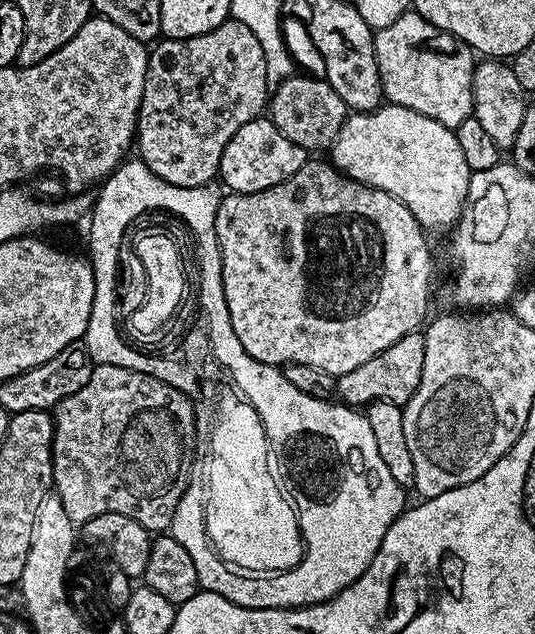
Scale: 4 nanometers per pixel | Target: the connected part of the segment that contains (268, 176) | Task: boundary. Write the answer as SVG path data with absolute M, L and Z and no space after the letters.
M255 119L244 123L236 135L224 147L224 155L220 159L220 181L227 185L230 193L255 193L268 187L276 187L276 183L284 183L308 160L307 150L301 149L288 135L280 135L280 131L269 119Z

